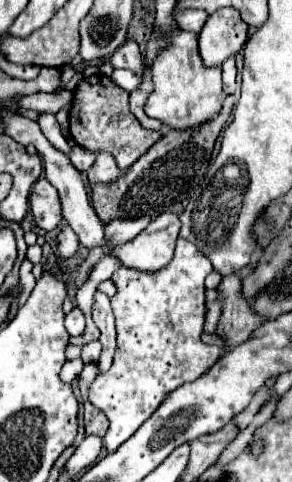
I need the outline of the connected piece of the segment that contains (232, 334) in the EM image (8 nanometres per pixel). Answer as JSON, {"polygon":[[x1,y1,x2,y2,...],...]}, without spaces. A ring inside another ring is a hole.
{"polygon":[[229,274,217,286,217,298,223,302,225,310,221,310,221,322,217,324,217,334,227,342,229,348,243,344,253,330,257,330,265,320,257,316,249,302,237,294,241,290,241,276]]}

